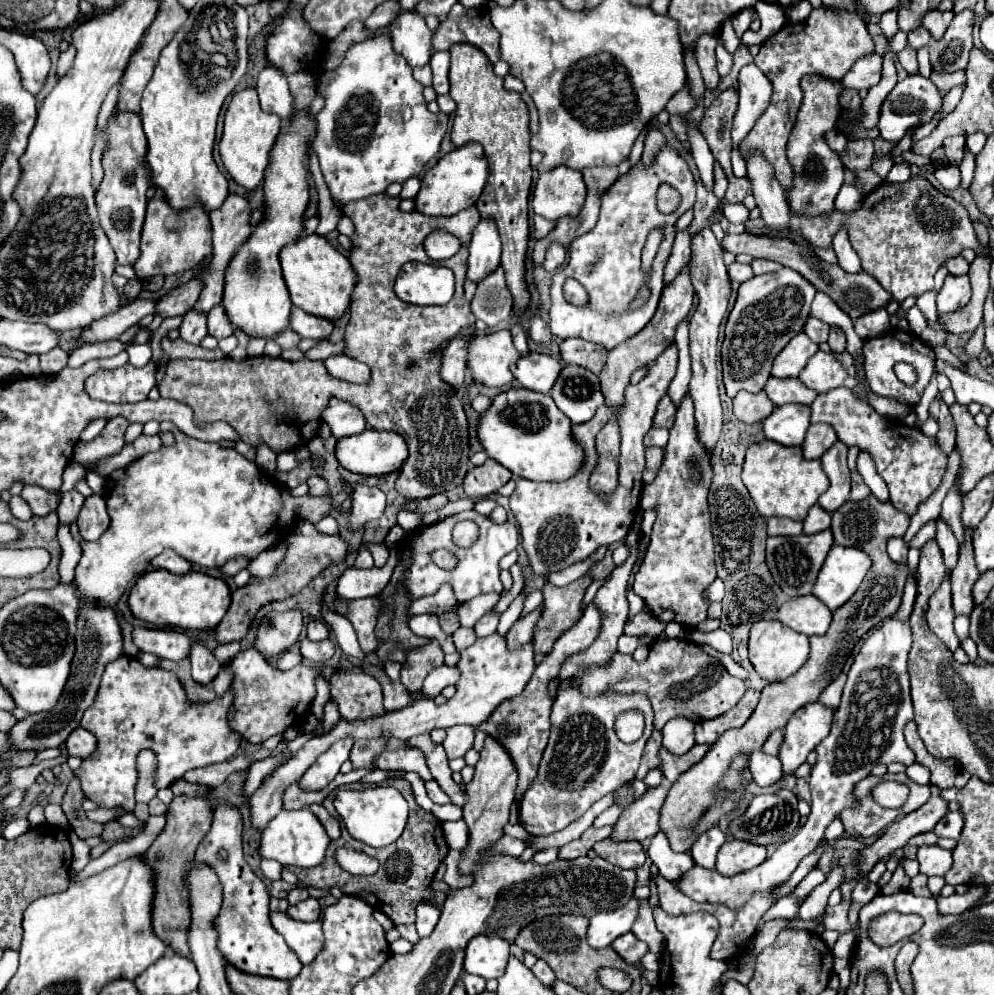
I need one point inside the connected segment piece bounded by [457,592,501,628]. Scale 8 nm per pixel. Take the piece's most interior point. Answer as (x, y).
(469, 613)

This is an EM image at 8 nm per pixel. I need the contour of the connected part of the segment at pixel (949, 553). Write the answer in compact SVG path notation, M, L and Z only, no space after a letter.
M938 517L936 519L936 541L940 543L940 549L942 549L942 555L944 555L944 563L948 569L954 569L956 561L958 561L958 541L950 529L950 525L946 523L944 517Z

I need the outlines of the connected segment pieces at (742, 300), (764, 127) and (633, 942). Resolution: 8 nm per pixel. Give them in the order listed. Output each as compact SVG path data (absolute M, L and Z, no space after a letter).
M788 267L752 277L750 281L744 281L740 285L738 299L734 309L730 311L726 337L722 343L722 367L728 397L736 397L736 393L742 389L750 393L758 393L764 389L774 357L796 333L802 331L810 315L814 293L814 285L798 271L792 271Z
M818 7L812 9L806 21L786 23L778 33L774 33L766 43L760 45L760 53L754 57L754 65L770 79L774 91L772 91L772 101L764 111L762 119L742 139L738 147L742 159L746 161L746 153L752 149L760 151L766 157L766 161L774 167L776 181L784 189L790 189L794 181L794 171L786 159L786 141L804 99L800 79L804 75L818 75L826 81L834 83L842 81L844 75L850 71L850 67L856 63L856 59L862 59L864 55L872 53L874 53L874 41L866 29L866 21L858 13L852 11L848 13L846 9L834 9L834 7Z
M624 933L620 935L620 939L616 939L616 943L612 943L614 951L626 961L626 963L634 963L642 967L642 957L648 953L648 945L638 941L634 937L634 933Z

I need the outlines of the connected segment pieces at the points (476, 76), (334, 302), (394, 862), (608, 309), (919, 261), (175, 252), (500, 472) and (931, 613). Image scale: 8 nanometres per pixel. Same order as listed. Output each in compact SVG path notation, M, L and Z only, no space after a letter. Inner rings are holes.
M460 43L450 51L450 97L458 109L454 115L452 143L456 147L466 143L480 143L488 159L490 177L484 195L484 203L476 203L480 217L496 223L502 239L502 269L506 271L506 283L514 297L514 313L522 317L530 305L530 291L526 283L526 253L530 239L528 225L528 195L532 185L530 167L530 129L528 109L518 93L510 93L502 85L502 77L496 77L492 63L480 49Z
M304 235L302 239L288 243L280 251L280 263L286 285L290 289L292 303L310 315L338 319L350 303L350 293L356 283L356 273L350 261L332 247L322 235Z
M390 779L381 786L393 786L404 795L404 799L408 801L410 805L410 815L408 815L408 823L406 823L406 829L404 833L390 845L382 847L382 849L374 849L374 847L368 847L368 845L355 840L350 836L346 827L343 825L340 839L332 840L330 847L328 847L328 855L324 859L324 863L316 869L308 869L308 871L296 871L294 867L290 867L298 881L306 887L320 887L320 889L328 889L332 885L340 887L342 893L346 895L358 895L362 897L366 903L370 903L374 909L382 911L384 915L388 915L394 925L400 925L400 923L414 923L414 917L416 917L416 907L420 901L434 901L438 903L438 909L442 909L442 903L444 903L444 897L446 893L440 893L440 891L434 891L430 887L434 875L436 875L436 869L438 865L444 861L444 857L448 855L448 843L446 843L446 837L444 837L444 831L442 831L442 823L436 815L432 815L430 811L424 811L422 807L418 807L416 799L414 799L414 793L410 789L410 783L406 779ZM339 847L354 848L358 851L364 851L372 857L378 859L380 863L380 869L374 873L374 875L350 875L348 871L342 871L338 861L334 857L334 852Z
M664 145L651 165L644 165L642 161L636 163L628 173L624 173L610 191L602 197L600 219L594 229L576 237L568 245L568 263L562 265L554 277L550 287L550 329L556 337L568 339L578 337L590 343L604 345L608 351L624 343L626 339L640 333L656 313L658 299L664 287L664 265L670 257L676 235L676 221L678 217L692 209L696 201L696 179L688 167L688 163L680 157L680 153L672 145ZM662 183L668 183L672 189L680 193L680 207L672 213L658 211L657 191ZM656 226L663 226L664 240L654 257L654 263L648 273L642 269L642 247L644 247L648 233ZM588 263L596 263L596 269L588 273ZM566 279L576 279L588 293L586 305L572 305L564 299L562 287ZM646 287L650 297L638 309L630 309L630 303L636 299L640 289Z
M916 175L904 183L886 183L880 185L878 189L870 191L868 195L864 195L860 207L852 213L842 213L842 211L832 211L832 213L822 213L822 215L794 215L792 217L792 227L796 227L796 231L800 231L800 235L804 235L806 239L812 239L812 243L816 243L816 247L828 249L832 247L832 237L834 233L842 229L848 231L848 239L854 247L854 251L860 255L862 259L862 267L866 273L870 273L890 295L892 301L896 301L898 305L908 299L908 297L920 297L926 291L932 291L934 287L934 273L946 265L950 259L958 257L964 249L976 249L978 247L978 239L974 235L972 229L972 221L968 217L968 211L964 205L960 205L958 201L950 199L948 195L944 195L942 191L938 191L936 187L930 185L930 181L924 175Z
M156 189L156 195L148 201L140 249L142 255L134 265L140 279L148 279L152 275L166 277L192 269L196 267L196 263L200 263L200 259L204 259L204 255L212 253L210 219L202 207L192 207L188 211L172 211L168 203L164 203L164 193Z
M488 459L484 465L474 467L464 479L464 491L468 497L478 499L496 493L504 483L512 479L512 473L500 463Z
M950 575L944 577L938 591L928 601L926 611L928 627L936 633L936 637L950 649L956 651L960 647L954 633L954 609L952 609L952 593L950 593Z

